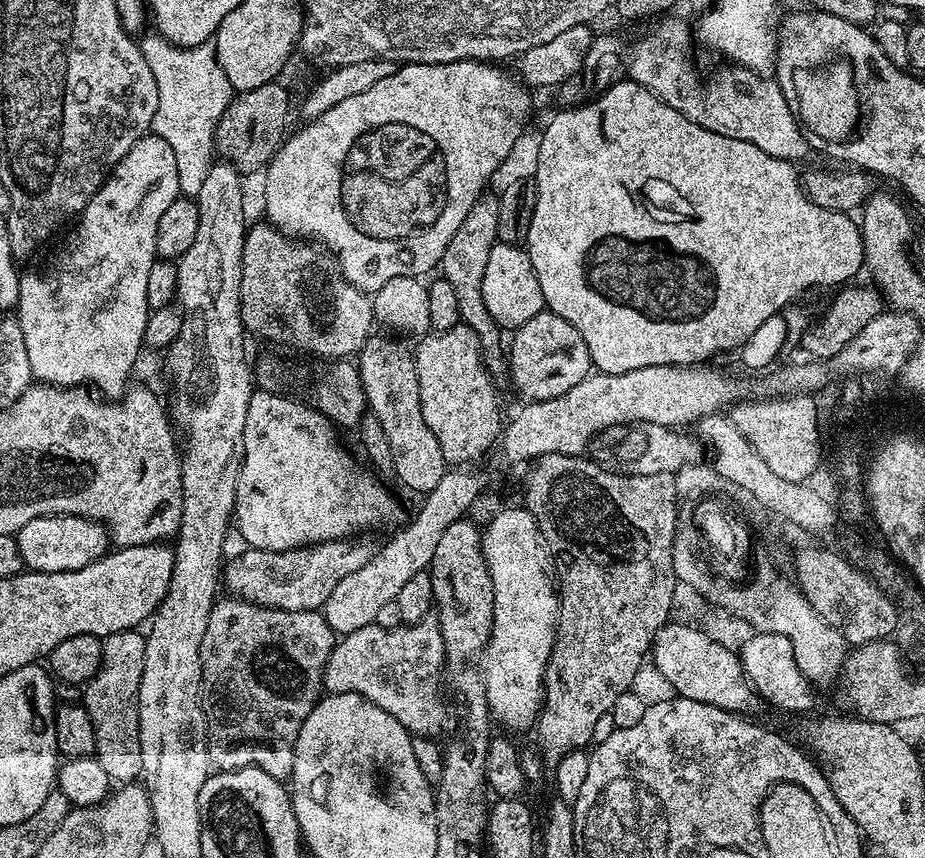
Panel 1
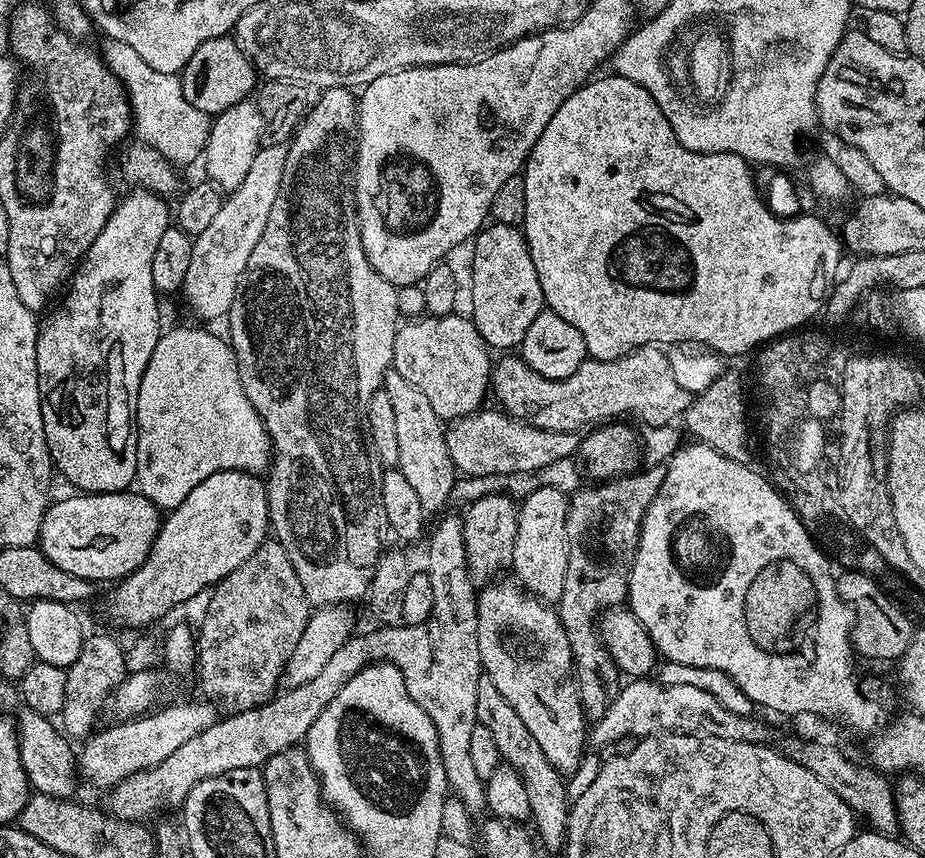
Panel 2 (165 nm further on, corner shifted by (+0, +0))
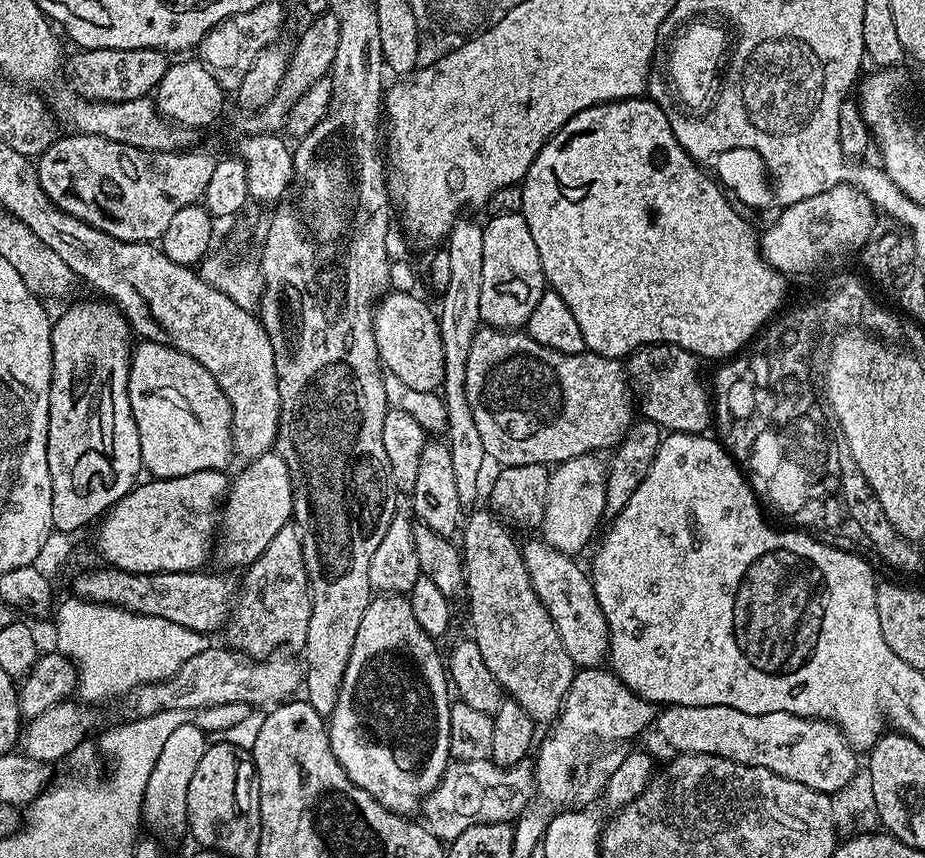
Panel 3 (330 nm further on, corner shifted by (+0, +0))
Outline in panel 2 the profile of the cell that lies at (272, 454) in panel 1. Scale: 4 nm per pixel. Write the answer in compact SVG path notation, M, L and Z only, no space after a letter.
M172 328L169 332L167 329L161 335L158 346L154 346L154 354L150 354L150 362L140 379L138 394L134 398L134 419L136 421L136 478L134 484L141 496L154 502L156 507L161 510L177 508L186 498L186 494L190 494L190 490L194 490L194 486L198 486L198 482L210 478L210 474L215 472L233 468L239 472L260 474L269 467L272 458L272 440L268 436L268 430L258 410L254 408L250 398L246 398L242 378L238 374L238 362L236 355L232 352L231 343L223 343L220 344L219 338L204 328Z

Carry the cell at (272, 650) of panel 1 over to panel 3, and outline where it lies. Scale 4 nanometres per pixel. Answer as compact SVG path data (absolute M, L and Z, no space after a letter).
M289 522L274 534L274 542L270 542L260 557L248 565L243 576L226 625L227 647L253 658L271 656L281 649L303 649L306 630L310 630L312 593L304 565L302 538L295 523Z

